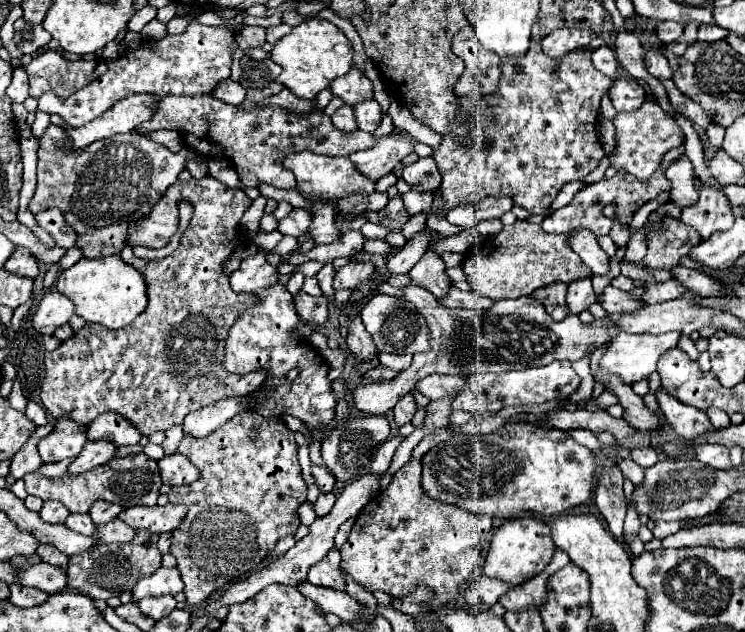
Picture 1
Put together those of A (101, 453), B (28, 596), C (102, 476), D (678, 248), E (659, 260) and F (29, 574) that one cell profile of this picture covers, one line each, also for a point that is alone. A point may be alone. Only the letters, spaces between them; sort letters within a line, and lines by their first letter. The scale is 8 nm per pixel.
A
B
C
D E
F

